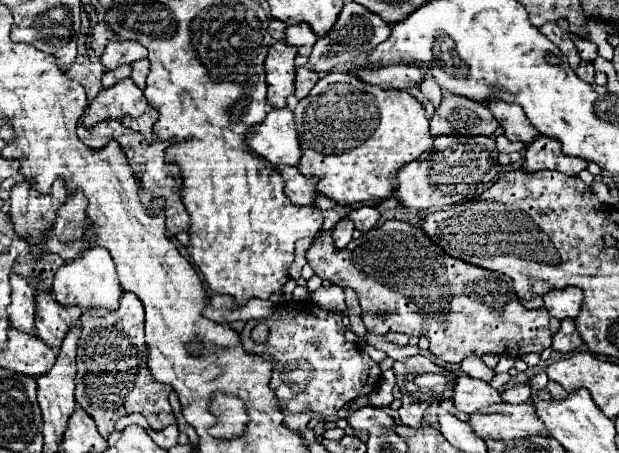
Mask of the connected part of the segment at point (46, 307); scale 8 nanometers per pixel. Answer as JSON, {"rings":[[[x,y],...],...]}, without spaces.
{"rings":[[[35,279],[35,307],[37,307],[37,315],[35,315],[37,335],[51,349],[57,351],[61,347],[65,333],[79,323],[79,315],[83,309],[77,305],[65,307],[57,303],[51,291],[43,287],[43,279]]]}

